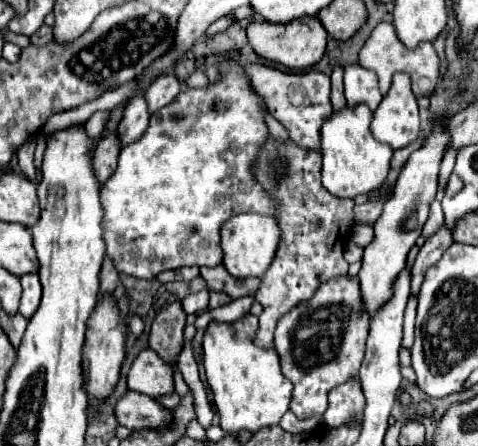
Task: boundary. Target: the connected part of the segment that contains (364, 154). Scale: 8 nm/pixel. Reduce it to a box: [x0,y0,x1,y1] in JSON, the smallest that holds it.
[321,104,393,198]

